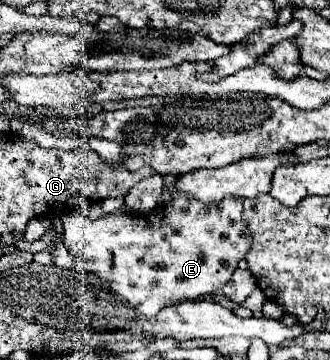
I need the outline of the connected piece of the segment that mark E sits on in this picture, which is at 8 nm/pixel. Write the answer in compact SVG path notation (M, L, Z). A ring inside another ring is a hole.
M174 175L165 177L173 199L149 213L115 211L95 221L81 213L63 215L63 245L79 269L97 275L145 315L155 315L157 309L177 301L215 293L251 249L251 233L243 223L243 199L225 197L219 205L203 205L179 193L175 181Z

